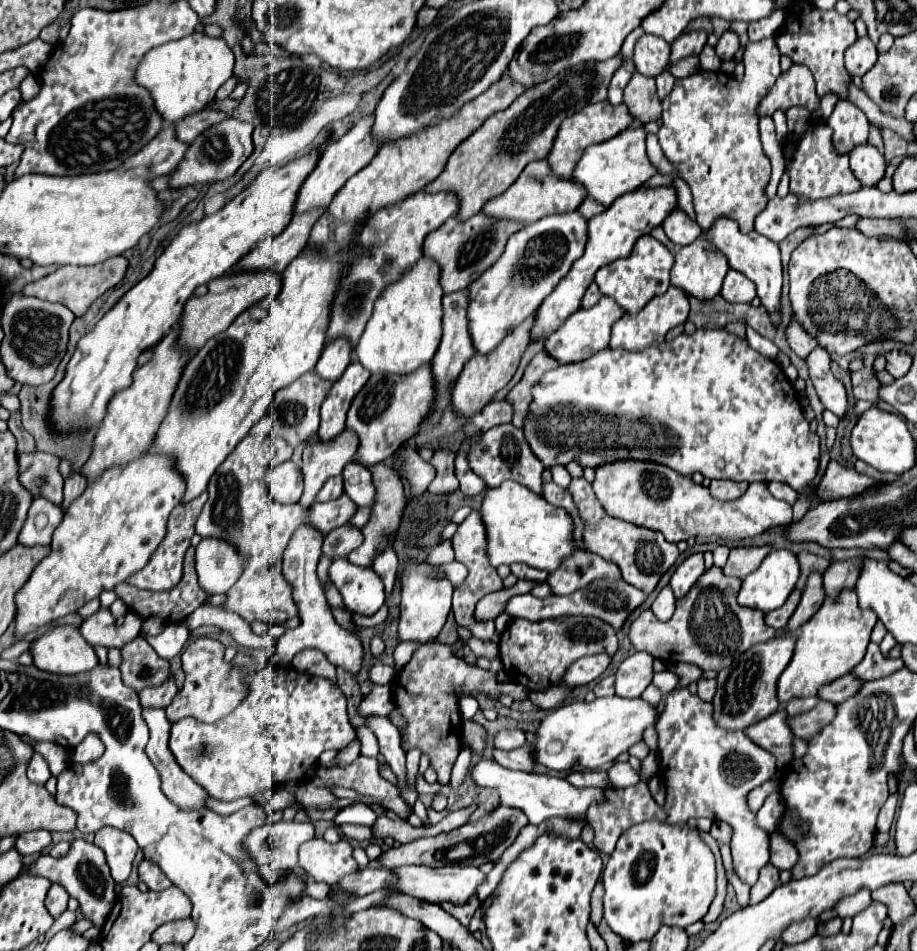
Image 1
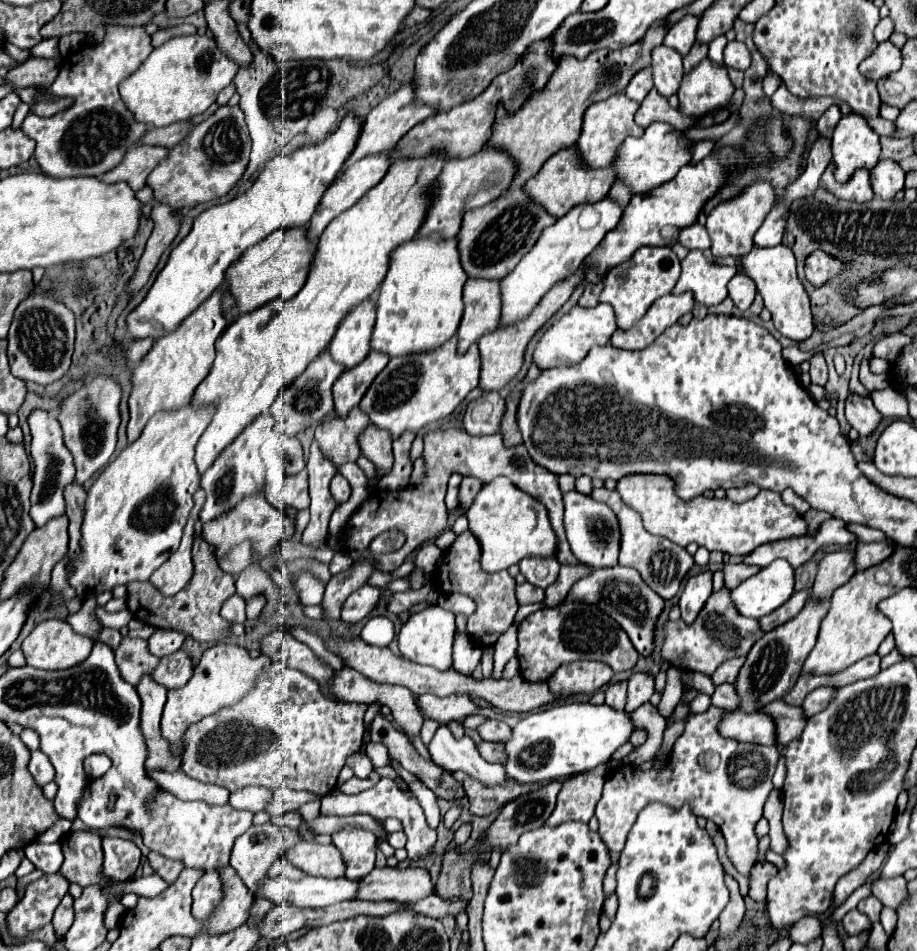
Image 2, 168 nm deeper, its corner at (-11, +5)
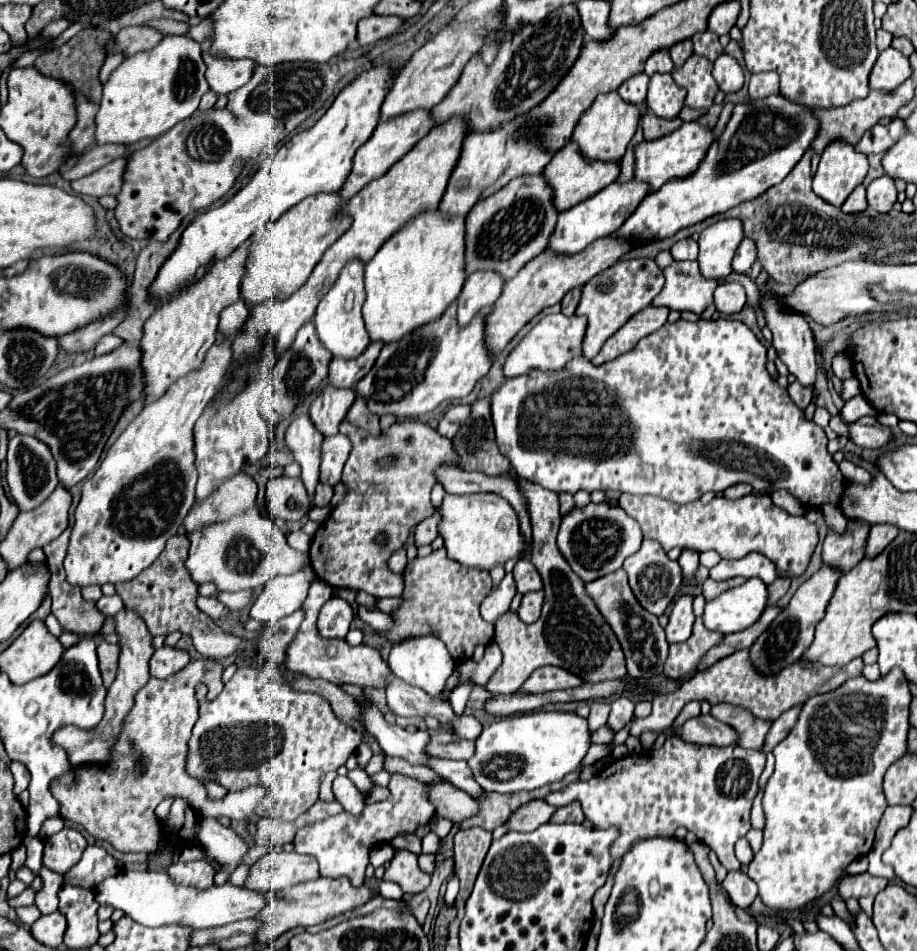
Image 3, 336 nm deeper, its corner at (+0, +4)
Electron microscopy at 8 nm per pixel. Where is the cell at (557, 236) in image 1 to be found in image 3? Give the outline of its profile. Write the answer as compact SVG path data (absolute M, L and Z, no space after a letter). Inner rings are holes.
M637 181L611 183L603 191L599 191L597 195L577 203L575 207L571 207L567 211L561 211L559 219L557 219L557 229L549 237L547 251L553 251L557 255L573 255L573 253L583 251L589 243L597 241L597 239L601 239L605 235L611 235L637 209L637 205L641 203L641 199L647 193L649 193L649 185L643 185L643 183L637 183Z

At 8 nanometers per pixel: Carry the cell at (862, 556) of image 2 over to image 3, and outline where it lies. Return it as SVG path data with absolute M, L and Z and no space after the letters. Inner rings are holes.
M889 523L871 525L871 531L869 531L869 537L865 543L865 557L871 557L871 559L877 557L897 537L897 533L899 533L899 529Z

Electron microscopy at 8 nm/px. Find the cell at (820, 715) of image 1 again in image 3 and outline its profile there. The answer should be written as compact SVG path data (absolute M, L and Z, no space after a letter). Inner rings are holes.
M711 705L711 715L721 721L731 725L737 735L739 747L745 749L763 749L765 733L771 729L771 721L761 721L759 717L753 717L747 709L741 709L739 705Z

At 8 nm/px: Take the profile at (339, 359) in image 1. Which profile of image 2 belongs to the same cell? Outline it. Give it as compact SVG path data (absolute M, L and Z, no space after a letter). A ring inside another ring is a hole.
M372 300L360 302L352 308L336 328L330 342L330 354L336 362L352 368L360 364L370 352L370 336L376 320L376 308Z

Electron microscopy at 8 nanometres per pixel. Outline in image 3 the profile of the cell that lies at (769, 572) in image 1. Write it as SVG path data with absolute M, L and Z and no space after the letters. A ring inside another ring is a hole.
M759 577L747 579L743 585L727 589L717 599L707 601L703 623L711 631L725 635L751 627L767 607L767 585Z

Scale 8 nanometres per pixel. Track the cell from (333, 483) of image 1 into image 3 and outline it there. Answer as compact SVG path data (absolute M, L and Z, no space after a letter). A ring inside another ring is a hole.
M319 483L317 491L315 491L315 505L325 507L325 505L331 503L331 497L333 497L333 487L325 485L325 483Z

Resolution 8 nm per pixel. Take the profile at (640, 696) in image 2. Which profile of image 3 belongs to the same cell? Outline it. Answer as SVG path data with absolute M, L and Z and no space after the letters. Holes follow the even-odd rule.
M619 695L613 699L611 703L611 715L609 715L609 721L607 725L615 731L619 731L631 717L633 717L633 709L635 709L635 703L631 699L627 699L625 695Z

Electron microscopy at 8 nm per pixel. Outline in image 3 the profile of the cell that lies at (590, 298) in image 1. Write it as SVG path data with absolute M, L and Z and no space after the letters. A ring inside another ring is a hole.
M573 289L569 295L565 295L561 301L561 311L565 315L573 315L577 305L579 305L579 297L581 297L581 289Z

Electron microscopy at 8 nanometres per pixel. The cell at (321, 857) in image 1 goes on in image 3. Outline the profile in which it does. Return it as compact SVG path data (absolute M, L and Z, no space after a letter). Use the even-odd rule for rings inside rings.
M269 851L251 867L245 887L279 891L289 885L315 881L317 877L321 875L317 873L317 861L313 861L313 857L301 857L301 853L293 851Z

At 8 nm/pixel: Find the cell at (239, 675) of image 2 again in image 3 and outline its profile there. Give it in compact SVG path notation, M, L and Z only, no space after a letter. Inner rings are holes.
M203 657L191 661L185 669L165 681L149 679L141 693L137 693L135 707L127 715L125 727L113 749L113 773L105 773L101 763L89 763L83 765L83 769L69 771L53 783L51 791L61 803L61 817L81 823L95 839L107 841L119 851L153 853L159 849L161 831L159 827L151 827L151 821L155 819L155 807L169 795L189 801L201 817L217 819L219 815L235 817L253 813L255 805L251 801L261 801L265 787L255 785L227 793L219 803L207 797L201 781L195 781L185 773L187 739L197 721L195 687L199 683L207 685L207 699L215 699L223 689L223 671L225 667L219 661Z

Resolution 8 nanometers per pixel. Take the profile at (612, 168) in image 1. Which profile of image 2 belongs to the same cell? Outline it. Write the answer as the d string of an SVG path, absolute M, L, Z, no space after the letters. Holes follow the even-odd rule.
M650 124L640 138L628 138L620 146L620 156L616 156L612 168L616 168L618 178L624 180L634 194L646 194L666 182L670 182L678 170L692 160L692 140L668 124Z

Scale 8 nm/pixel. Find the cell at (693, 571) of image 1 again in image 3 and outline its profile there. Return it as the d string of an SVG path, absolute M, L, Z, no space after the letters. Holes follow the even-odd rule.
M681 595L675 601L675 605L673 605L673 611L669 615L669 625L665 627L667 641L669 643L679 643L679 641L689 639L693 621L695 621L695 615L693 615L693 597L691 595Z

